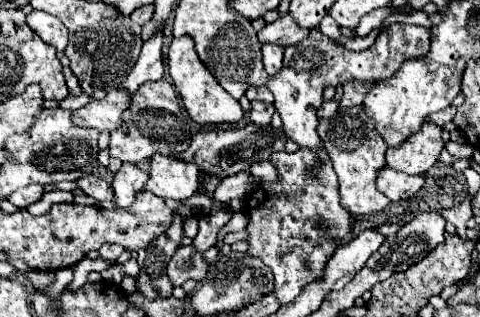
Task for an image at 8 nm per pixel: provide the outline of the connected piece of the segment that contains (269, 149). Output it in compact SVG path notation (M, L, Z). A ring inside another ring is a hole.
M243 125L239 129L211 129L211 131L199 131L193 135L191 145L187 151L177 155L183 161L193 161L199 165L201 171L217 173L221 177L233 175L237 171L247 171L251 165L265 161L271 153L285 149L287 133L281 129L273 129L271 125L259 127L259 125Z

